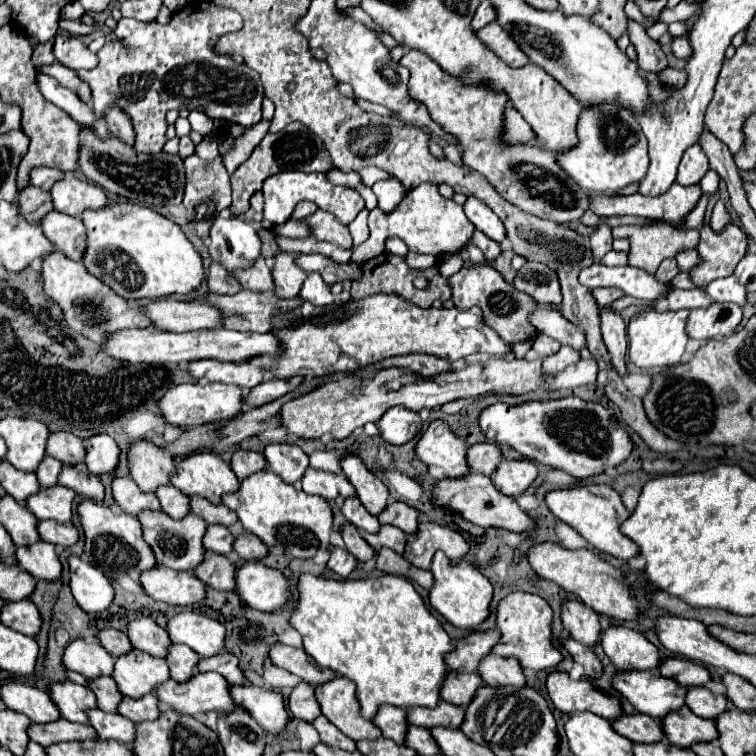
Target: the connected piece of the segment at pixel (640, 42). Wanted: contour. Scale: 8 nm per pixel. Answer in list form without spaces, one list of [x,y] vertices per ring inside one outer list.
[[[629,20],[629,38],[631,38],[631,44],[635,46],[637,54],[639,54],[639,68],[643,72],[651,72],[651,74],[659,74],[663,72],[669,64],[667,64],[667,58],[659,46],[659,42],[651,40],[645,32],[645,28],[633,20]]]

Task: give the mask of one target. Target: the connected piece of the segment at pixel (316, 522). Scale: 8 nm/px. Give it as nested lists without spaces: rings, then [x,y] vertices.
[[[261,470],[241,480],[239,490],[225,494],[221,500],[227,508],[235,510],[245,530],[253,532],[269,548],[281,546],[289,556],[313,558],[317,550],[329,548],[329,534],[333,528],[333,514],[327,500],[309,496],[303,490],[295,490],[283,482],[271,470]]]

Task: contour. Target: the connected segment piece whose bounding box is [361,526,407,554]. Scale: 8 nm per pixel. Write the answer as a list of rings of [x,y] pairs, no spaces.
[[[381,526],[379,532],[375,532],[375,534],[361,532],[361,536],[369,542],[369,546],[373,546],[373,548],[383,548],[383,546],[387,546],[387,548],[395,550],[397,554],[403,554],[405,544],[407,544],[405,534],[403,534],[399,528],[395,528],[395,526]]]

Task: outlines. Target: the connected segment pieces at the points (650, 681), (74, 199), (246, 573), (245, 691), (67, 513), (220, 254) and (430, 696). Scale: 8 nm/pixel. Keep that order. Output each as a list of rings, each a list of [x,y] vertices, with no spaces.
[[[615,672],[611,686],[639,712],[655,718],[663,718],[685,704],[685,688],[675,684],[675,680],[655,676],[653,672]]]
[[[69,174],[65,180],[59,180],[51,188],[51,196],[55,210],[69,216],[81,216],[83,210],[105,208],[109,204],[109,198],[101,186],[95,186],[93,182],[81,180],[73,174]]]
[[[251,560],[237,568],[235,588],[247,606],[261,612],[281,610],[291,598],[287,578],[279,570],[267,568],[259,560]]]
[[[253,684],[229,686],[229,692],[233,702],[237,706],[243,706],[267,732],[279,734],[285,728],[289,716],[279,692],[265,690]]]
[[[51,486],[41,488],[37,494],[31,494],[27,498],[27,508],[39,518],[39,520],[55,520],[55,522],[71,522],[73,516],[73,498],[75,492],[65,486]]]
[[[235,216],[217,218],[207,242],[213,262],[221,262],[229,272],[241,266],[251,266],[261,250],[261,242],[253,226]]]
[[[301,574],[299,598],[289,624],[301,634],[303,650],[321,666],[355,682],[363,718],[373,720],[381,704],[397,708],[435,708],[445,678],[443,654],[455,648],[439,620],[425,608],[407,578],[371,576],[365,580],[335,580]]]

